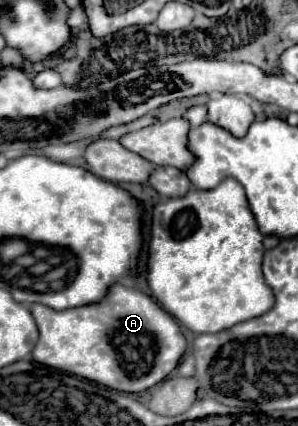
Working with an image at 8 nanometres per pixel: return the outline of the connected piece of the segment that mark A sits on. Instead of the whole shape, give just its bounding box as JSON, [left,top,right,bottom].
[31,284,185,392]

